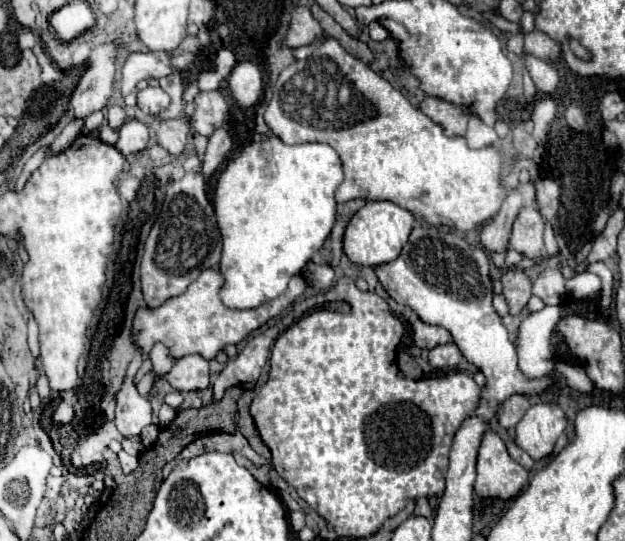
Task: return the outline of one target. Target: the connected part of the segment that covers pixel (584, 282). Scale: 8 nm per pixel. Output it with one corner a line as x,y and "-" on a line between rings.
582,272
576,278
566,282
566,288
576,298
598,298
600,296
600,278
592,272

